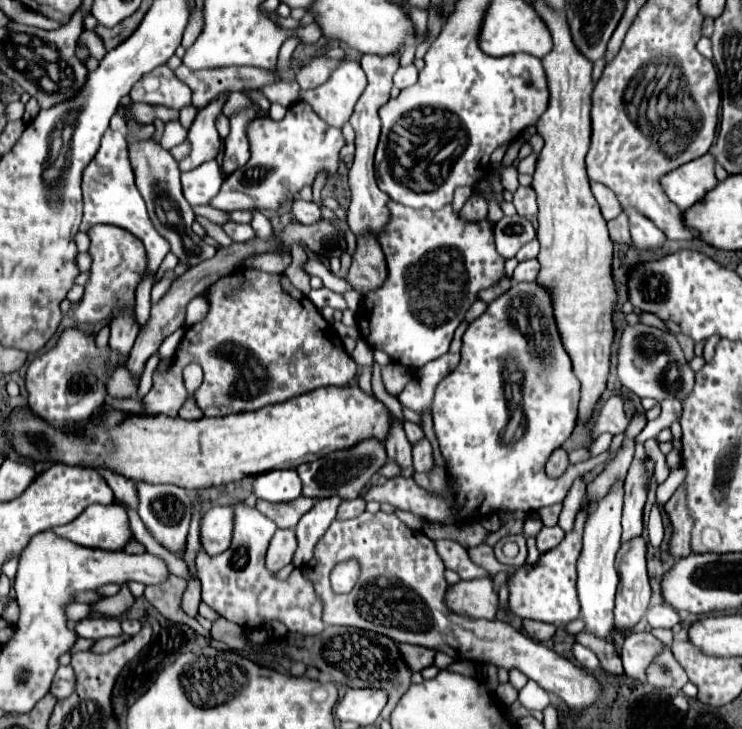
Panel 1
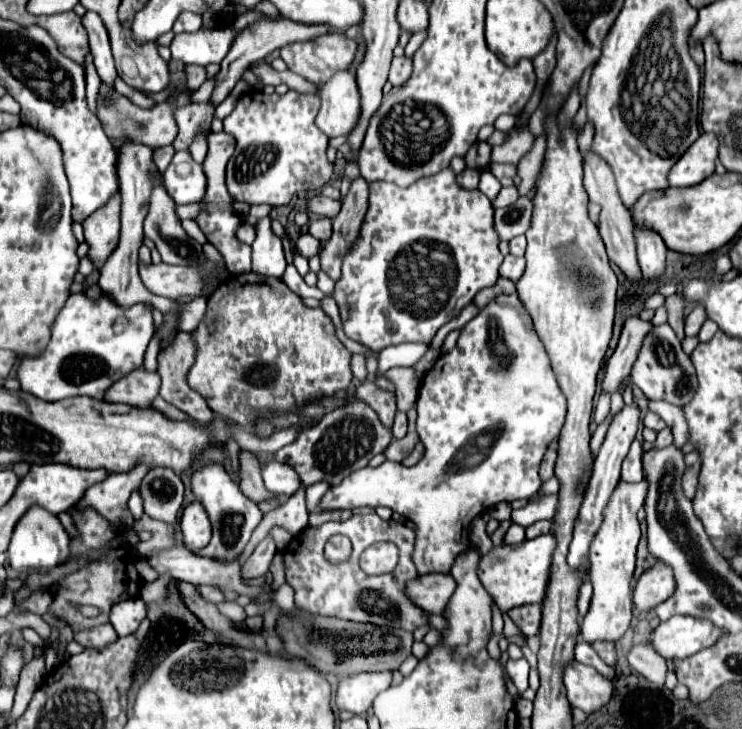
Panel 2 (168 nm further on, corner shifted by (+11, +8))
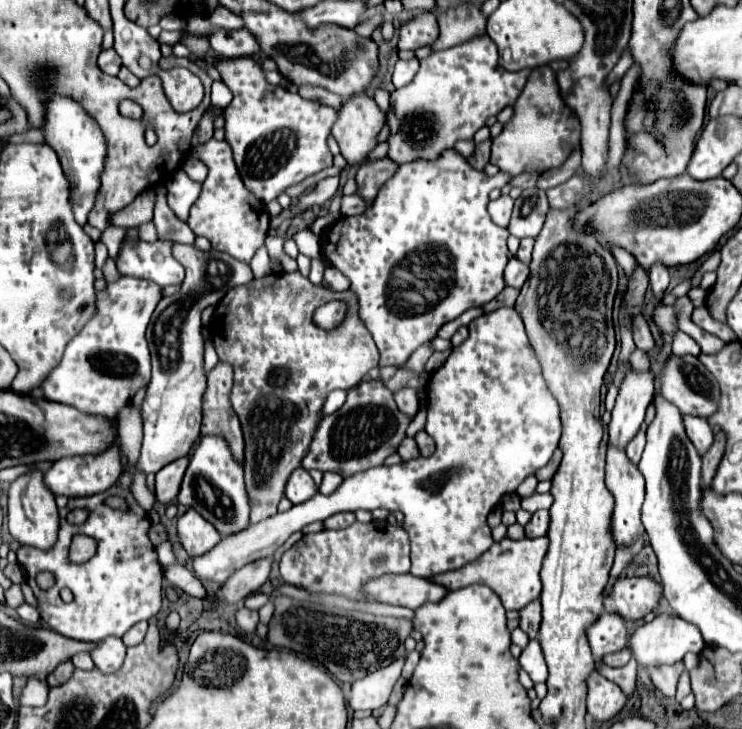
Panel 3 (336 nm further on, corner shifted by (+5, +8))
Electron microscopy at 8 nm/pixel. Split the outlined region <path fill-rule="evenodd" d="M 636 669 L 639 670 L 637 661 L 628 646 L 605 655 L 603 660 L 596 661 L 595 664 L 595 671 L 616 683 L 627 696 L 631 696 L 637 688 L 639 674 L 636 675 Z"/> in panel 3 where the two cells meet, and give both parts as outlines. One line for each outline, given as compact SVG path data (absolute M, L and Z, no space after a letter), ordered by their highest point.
M627 646L623 647L623 649L615 651L614 653L605 655L605 657L603 657L603 660L605 661L606 665L609 665L609 667L617 668L625 667L632 658L632 652L630 652L630 649Z
M634 658L625 667L609 667L604 660L596 661L595 664L595 671L605 679L616 683L627 696L631 696L637 688L639 674L636 675L636 669L639 670L639 667Z

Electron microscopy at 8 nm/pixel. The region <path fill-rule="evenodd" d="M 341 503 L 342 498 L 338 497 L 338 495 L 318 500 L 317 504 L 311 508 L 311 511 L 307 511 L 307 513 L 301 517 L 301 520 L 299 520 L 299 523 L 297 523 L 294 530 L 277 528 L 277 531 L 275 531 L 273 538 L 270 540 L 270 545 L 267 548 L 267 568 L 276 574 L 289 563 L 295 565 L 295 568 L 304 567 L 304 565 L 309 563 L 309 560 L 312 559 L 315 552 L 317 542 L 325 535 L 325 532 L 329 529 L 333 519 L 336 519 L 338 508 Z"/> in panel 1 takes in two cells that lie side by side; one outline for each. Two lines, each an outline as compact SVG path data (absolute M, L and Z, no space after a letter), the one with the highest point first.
M338 495L318 500L297 523L295 535L298 541L297 551L292 564L295 568L304 567L312 559L317 542L325 535L327 529L336 519L342 498Z
M277 528L266 552L266 566L271 571L278 573L289 563L297 551L298 541L295 530Z

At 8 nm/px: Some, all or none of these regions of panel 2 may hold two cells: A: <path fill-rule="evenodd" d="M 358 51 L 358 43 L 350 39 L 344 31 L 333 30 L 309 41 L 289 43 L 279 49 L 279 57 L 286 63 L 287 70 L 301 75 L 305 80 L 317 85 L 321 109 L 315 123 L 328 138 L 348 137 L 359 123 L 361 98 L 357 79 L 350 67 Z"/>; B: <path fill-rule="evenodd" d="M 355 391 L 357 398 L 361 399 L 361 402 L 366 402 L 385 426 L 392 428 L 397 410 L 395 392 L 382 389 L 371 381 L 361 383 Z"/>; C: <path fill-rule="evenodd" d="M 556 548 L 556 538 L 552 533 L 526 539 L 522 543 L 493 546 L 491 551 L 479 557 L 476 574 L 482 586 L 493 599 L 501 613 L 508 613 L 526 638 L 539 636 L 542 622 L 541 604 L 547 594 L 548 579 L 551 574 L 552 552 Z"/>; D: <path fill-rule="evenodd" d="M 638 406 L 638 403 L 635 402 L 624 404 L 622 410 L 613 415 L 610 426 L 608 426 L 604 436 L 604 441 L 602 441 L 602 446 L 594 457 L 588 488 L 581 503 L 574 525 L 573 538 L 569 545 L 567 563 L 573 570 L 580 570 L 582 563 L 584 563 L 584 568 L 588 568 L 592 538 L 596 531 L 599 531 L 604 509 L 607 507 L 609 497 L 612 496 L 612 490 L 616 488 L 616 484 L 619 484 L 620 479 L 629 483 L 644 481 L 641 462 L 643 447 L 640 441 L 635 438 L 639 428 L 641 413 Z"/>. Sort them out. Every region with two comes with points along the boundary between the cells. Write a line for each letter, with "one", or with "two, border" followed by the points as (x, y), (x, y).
A: two, border (349, 70), (338, 70), (318, 87)
B: one
C: two, border (540, 604), (533, 602), (518, 605), (512, 607), (507, 612)
D: two, border (634, 437), (621, 462), (621, 478)

